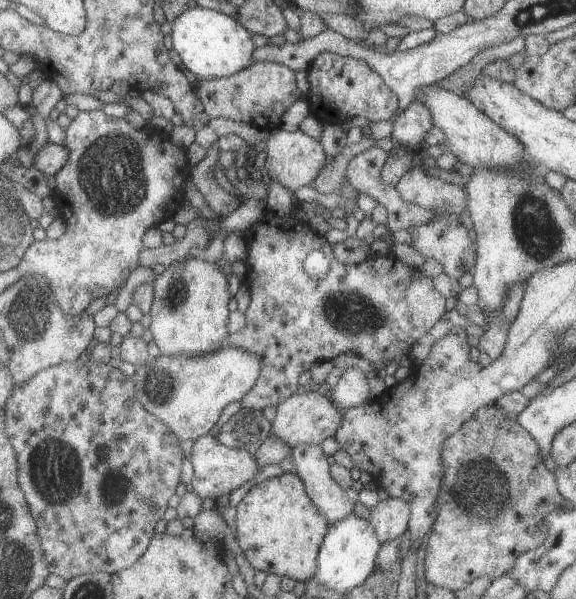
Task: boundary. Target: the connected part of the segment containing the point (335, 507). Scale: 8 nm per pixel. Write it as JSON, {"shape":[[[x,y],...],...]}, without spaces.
{"shape":[[[308,443],[296,445],[291,449],[291,457],[295,464],[297,475],[305,484],[305,491],[312,499],[312,502],[319,508],[319,512],[329,520],[329,524],[342,520],[353,512],[354,504],[358,502],[359,492],[353,488],[342,488],[333,481],[328,455],[320,445]]]}

